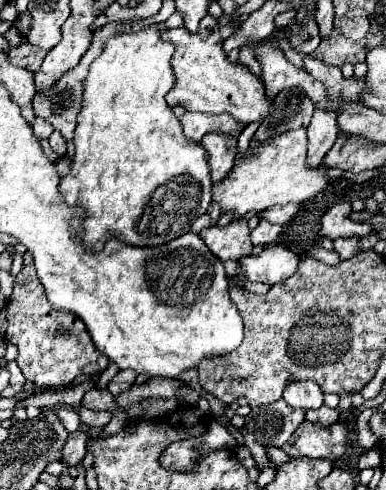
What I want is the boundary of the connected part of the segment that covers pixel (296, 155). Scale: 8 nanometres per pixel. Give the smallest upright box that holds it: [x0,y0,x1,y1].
[213,128,329,218]

